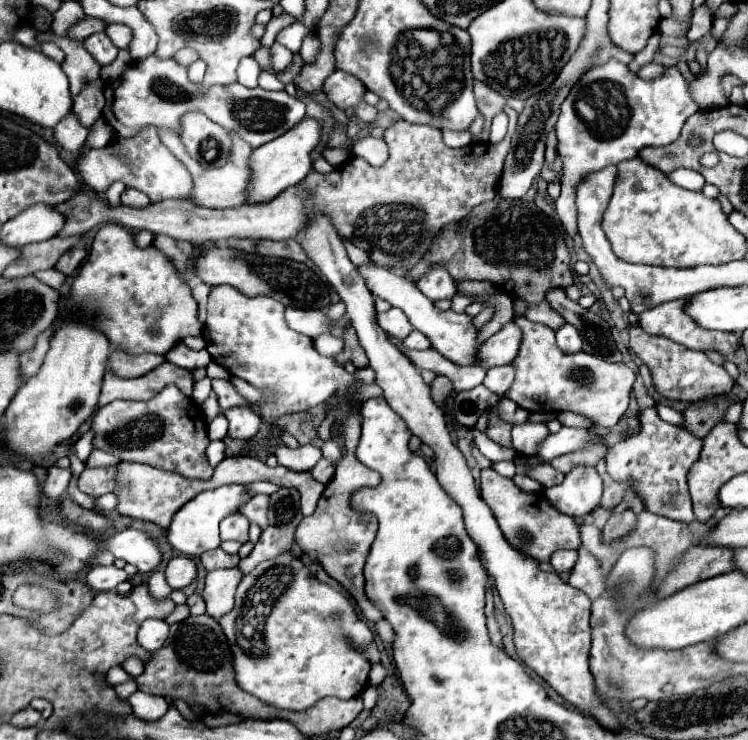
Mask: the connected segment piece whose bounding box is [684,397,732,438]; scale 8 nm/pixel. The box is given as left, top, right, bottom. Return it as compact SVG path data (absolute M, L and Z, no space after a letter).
M727 397L722 401L708 400L708 402L702 402L702 404L688 406L684 410L684 418L686 418L684 428L690 430L694 436L704 438L714 428L714 424L724 421L723 414L731 403L732 399Z

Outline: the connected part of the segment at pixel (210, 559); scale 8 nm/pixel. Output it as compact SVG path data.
M216 548L216 550L210 550L210 552L204 552L200 556L204 568L210 572L210 570L216 570L216 568L234 568L238 566L240 562L240 556L238 554L226 554L222 548Z

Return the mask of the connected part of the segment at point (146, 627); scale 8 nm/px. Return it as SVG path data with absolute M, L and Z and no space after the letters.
M146 620L138 630L138 644L148 652L156 652L156 648L162 648L166 642L168 628L170 626L164 620Z

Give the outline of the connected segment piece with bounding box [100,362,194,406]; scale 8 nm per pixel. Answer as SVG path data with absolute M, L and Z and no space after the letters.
M170 362L160 364L152 372L138 376L138 378L120 378L110 368L104 376L104 386L100 394L100 406L106 406L112 400L124 398L124 400L150 400L156 396L162 388L168 384L176 384L188 398L192 396L192 372L178 368Z

